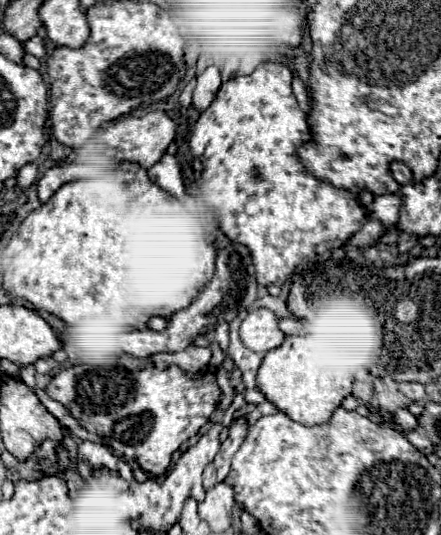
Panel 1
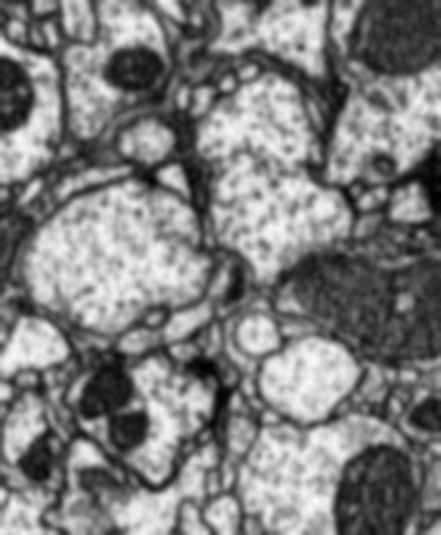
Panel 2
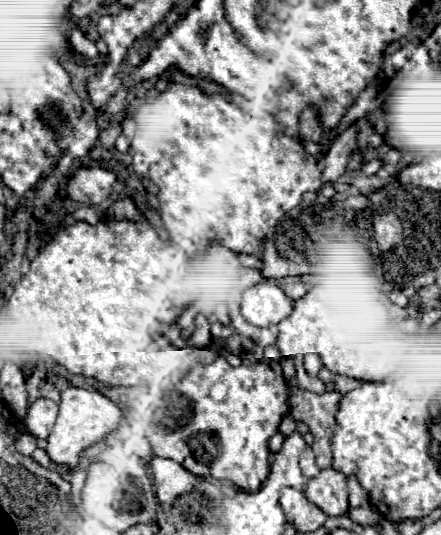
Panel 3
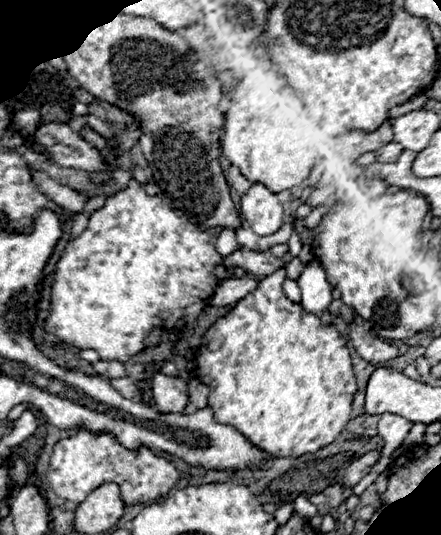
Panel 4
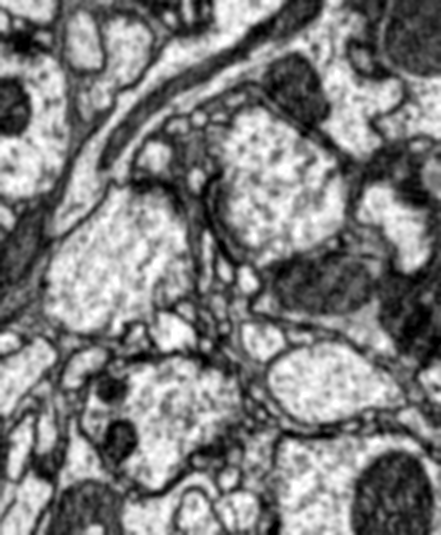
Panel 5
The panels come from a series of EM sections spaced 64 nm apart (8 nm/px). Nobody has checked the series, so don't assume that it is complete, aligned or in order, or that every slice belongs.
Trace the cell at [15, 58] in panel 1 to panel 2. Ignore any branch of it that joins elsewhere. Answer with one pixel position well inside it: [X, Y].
[18, 31]

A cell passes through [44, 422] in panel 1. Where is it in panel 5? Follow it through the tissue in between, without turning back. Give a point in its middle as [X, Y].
[21, 441]

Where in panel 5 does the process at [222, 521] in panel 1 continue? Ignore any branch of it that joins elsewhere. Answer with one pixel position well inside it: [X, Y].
[239, 509]

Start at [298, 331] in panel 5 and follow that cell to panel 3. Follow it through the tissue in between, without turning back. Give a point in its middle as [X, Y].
[295, 290]

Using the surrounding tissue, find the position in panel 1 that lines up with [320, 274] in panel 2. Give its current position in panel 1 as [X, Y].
[324, 273]

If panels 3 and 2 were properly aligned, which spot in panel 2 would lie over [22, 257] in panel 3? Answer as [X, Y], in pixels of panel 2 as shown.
[62, 195]

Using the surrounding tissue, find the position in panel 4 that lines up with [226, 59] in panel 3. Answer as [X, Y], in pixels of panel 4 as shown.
[0, 285]

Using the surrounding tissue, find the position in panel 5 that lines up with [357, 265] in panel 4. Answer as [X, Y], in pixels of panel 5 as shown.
[168, 388]

